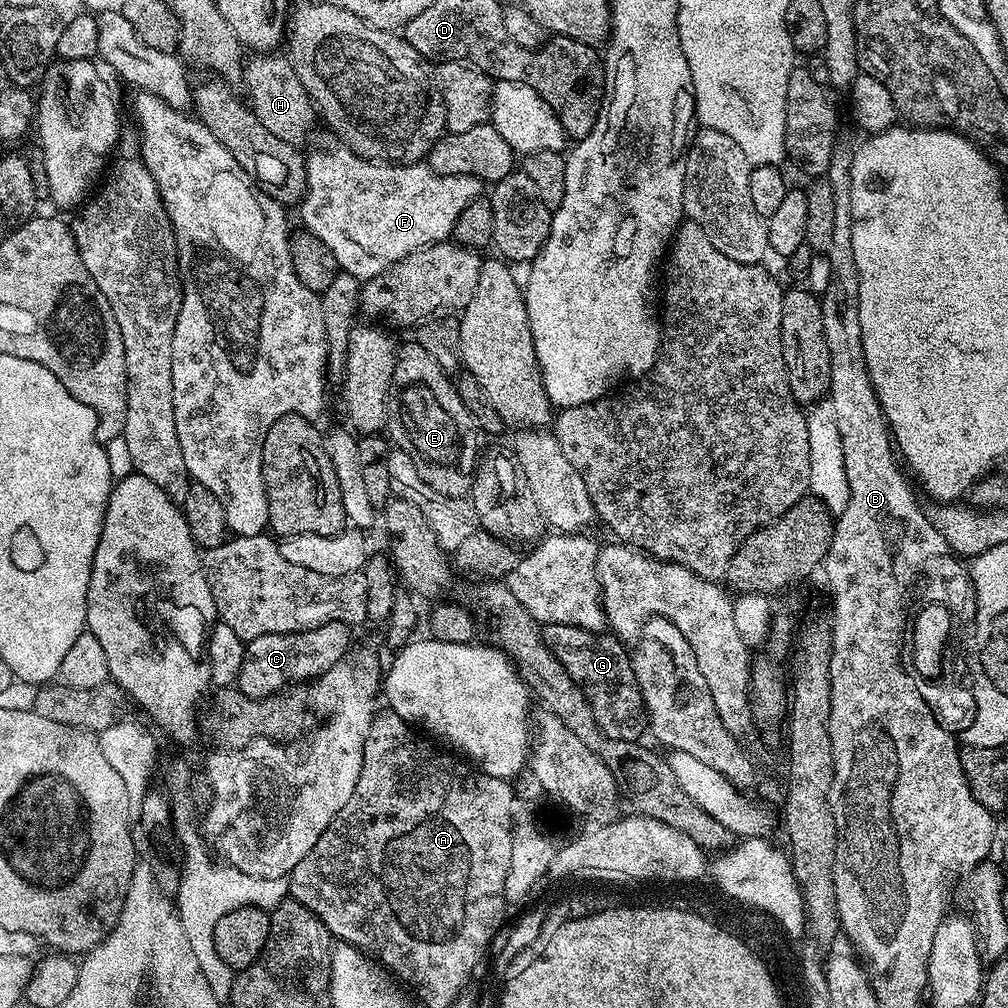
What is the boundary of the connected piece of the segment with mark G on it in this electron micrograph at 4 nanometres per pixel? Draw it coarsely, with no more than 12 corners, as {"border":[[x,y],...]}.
{"border":[[546,624],[548,649],[610,738],[639,741],[648,711],[615,635]]}

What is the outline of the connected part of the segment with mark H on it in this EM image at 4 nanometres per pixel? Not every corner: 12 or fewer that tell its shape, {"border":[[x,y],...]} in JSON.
{"border":[[284,54],[243,65],[252,113],[274,138],[300,142],[314,105]]}

